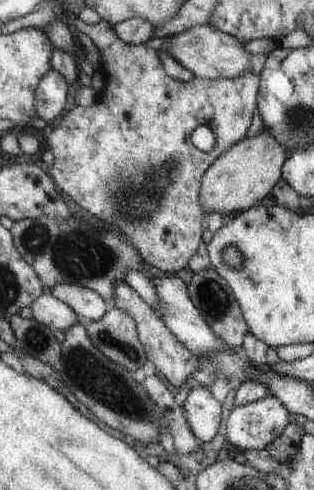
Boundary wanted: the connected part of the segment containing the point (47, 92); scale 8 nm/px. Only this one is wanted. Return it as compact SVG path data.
M51 68L45 72L36 90L37 117L47 122L55 120L66 108L67 90L68 80L59 71Z

